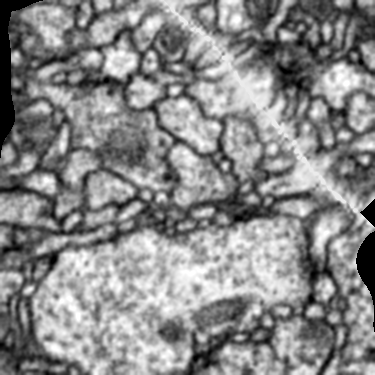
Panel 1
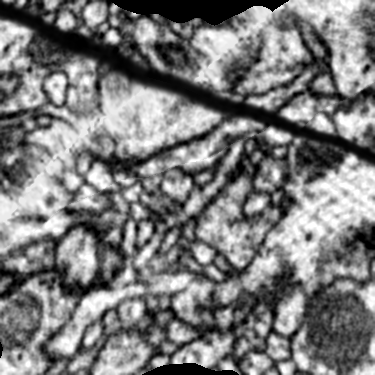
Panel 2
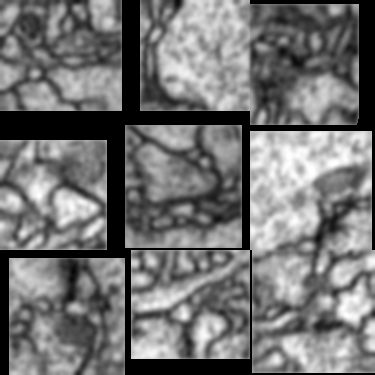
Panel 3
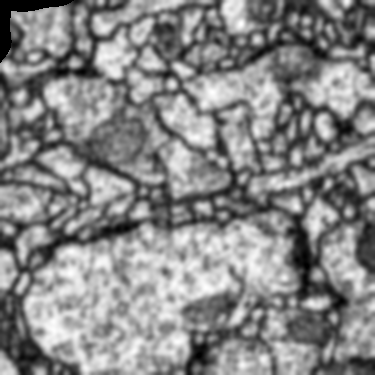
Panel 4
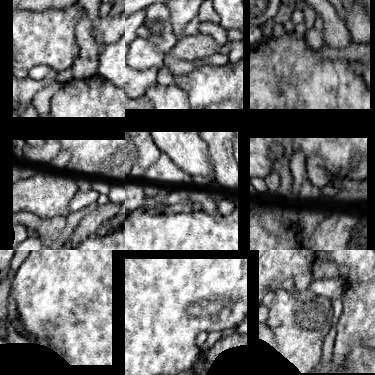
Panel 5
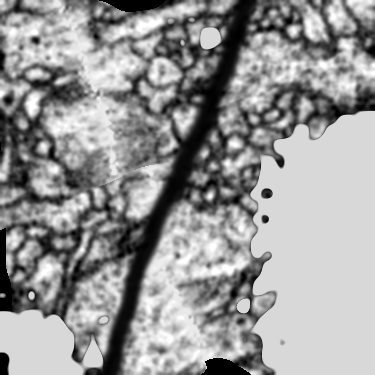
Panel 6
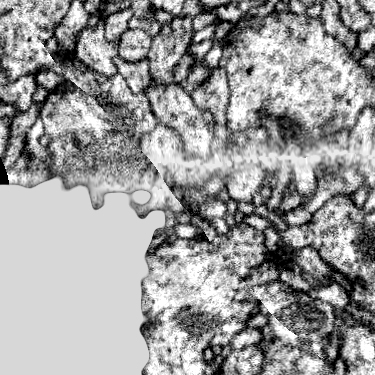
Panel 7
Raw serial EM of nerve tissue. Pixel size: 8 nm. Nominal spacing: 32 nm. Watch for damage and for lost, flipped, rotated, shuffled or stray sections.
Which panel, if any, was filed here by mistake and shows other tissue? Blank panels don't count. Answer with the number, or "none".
2

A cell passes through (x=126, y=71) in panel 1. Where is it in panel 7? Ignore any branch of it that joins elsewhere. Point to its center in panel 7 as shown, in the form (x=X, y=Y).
(x=93, y=49)

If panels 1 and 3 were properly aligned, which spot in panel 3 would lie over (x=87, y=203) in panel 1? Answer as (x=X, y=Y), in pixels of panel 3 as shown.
(x=51, y=223)

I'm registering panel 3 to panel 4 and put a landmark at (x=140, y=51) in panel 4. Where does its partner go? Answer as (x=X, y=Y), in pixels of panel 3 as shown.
(x=4, y=41)

